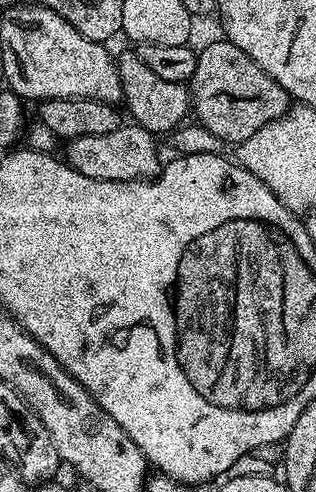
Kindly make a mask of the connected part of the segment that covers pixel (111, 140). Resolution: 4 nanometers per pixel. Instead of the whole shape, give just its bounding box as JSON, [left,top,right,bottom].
[66,125,162,181]

